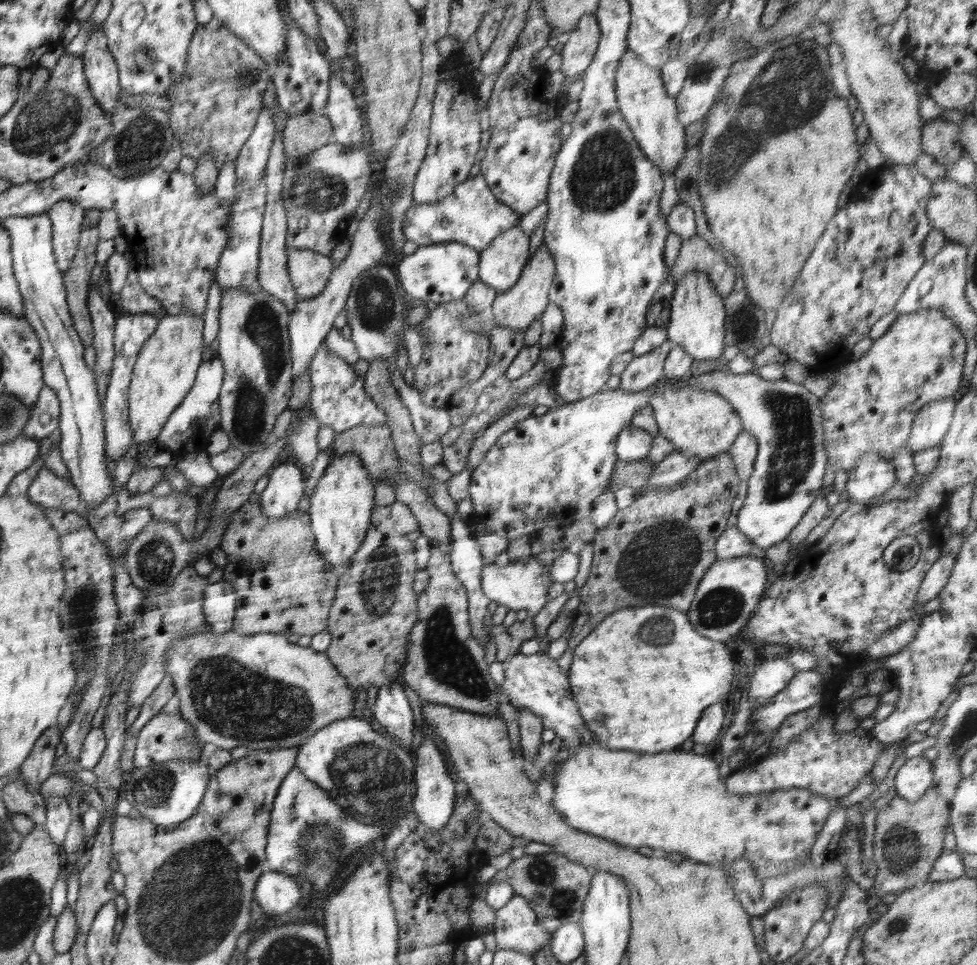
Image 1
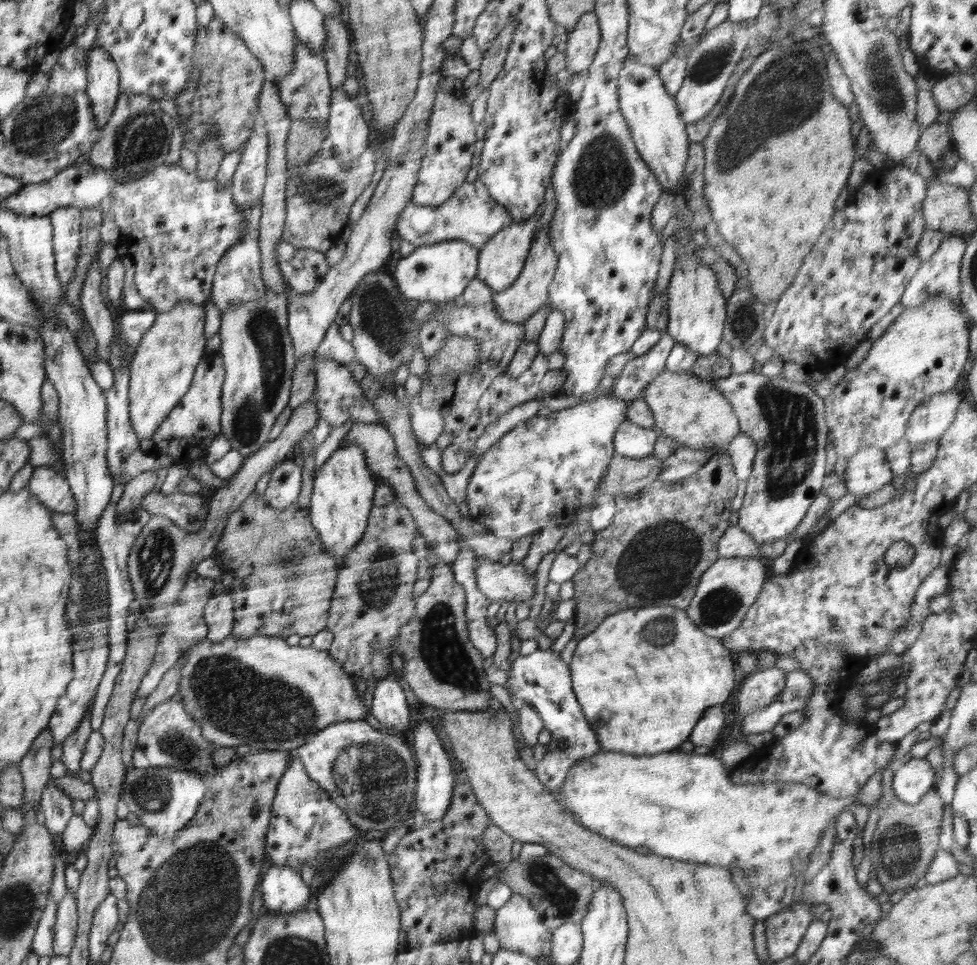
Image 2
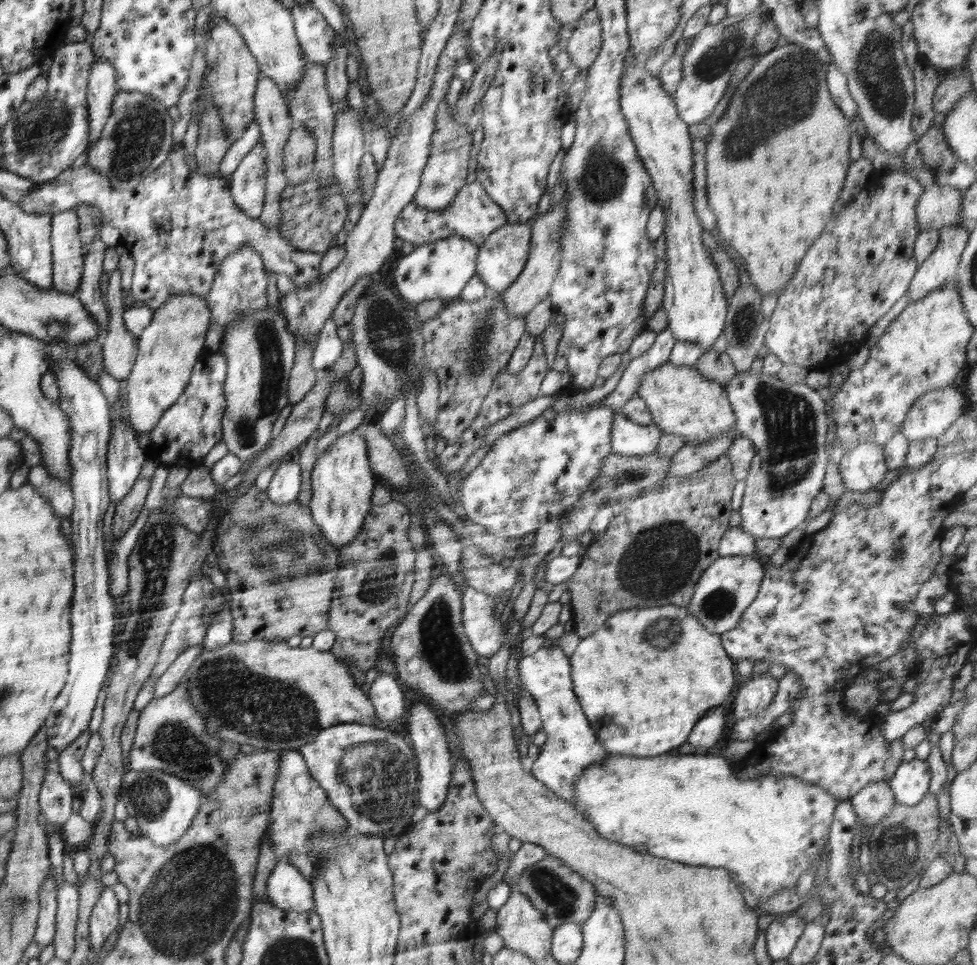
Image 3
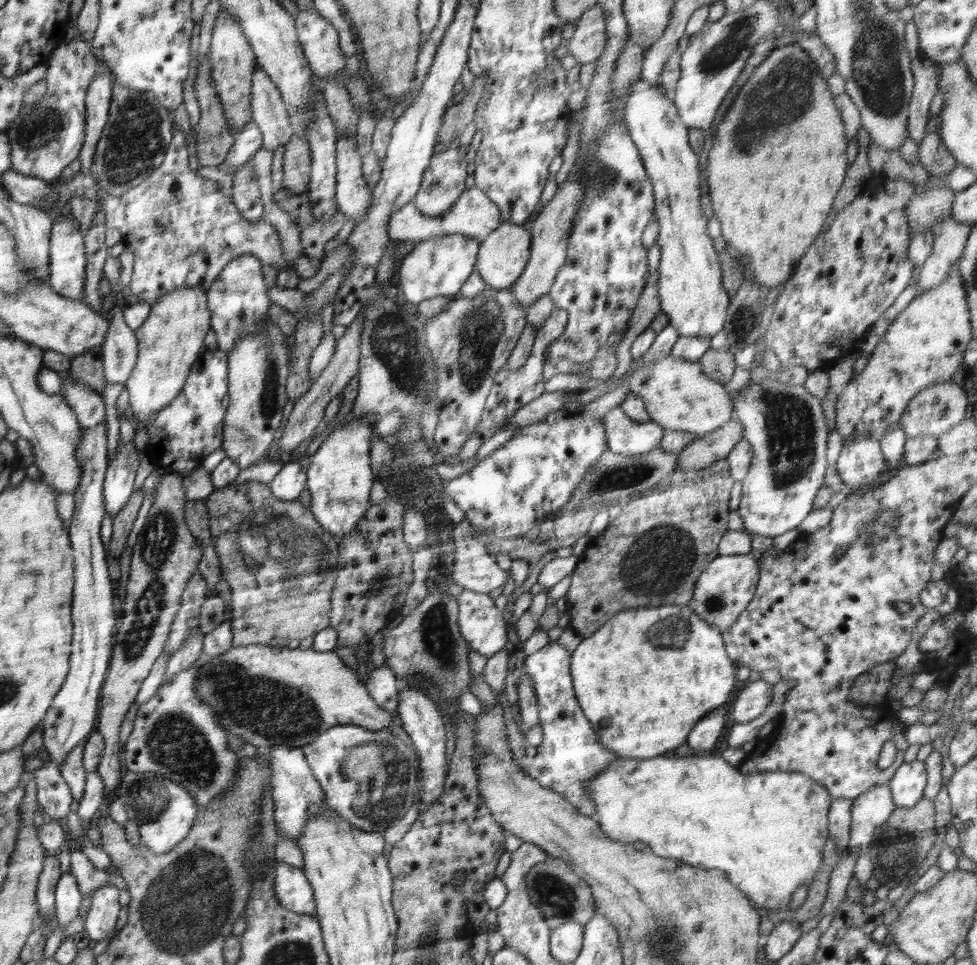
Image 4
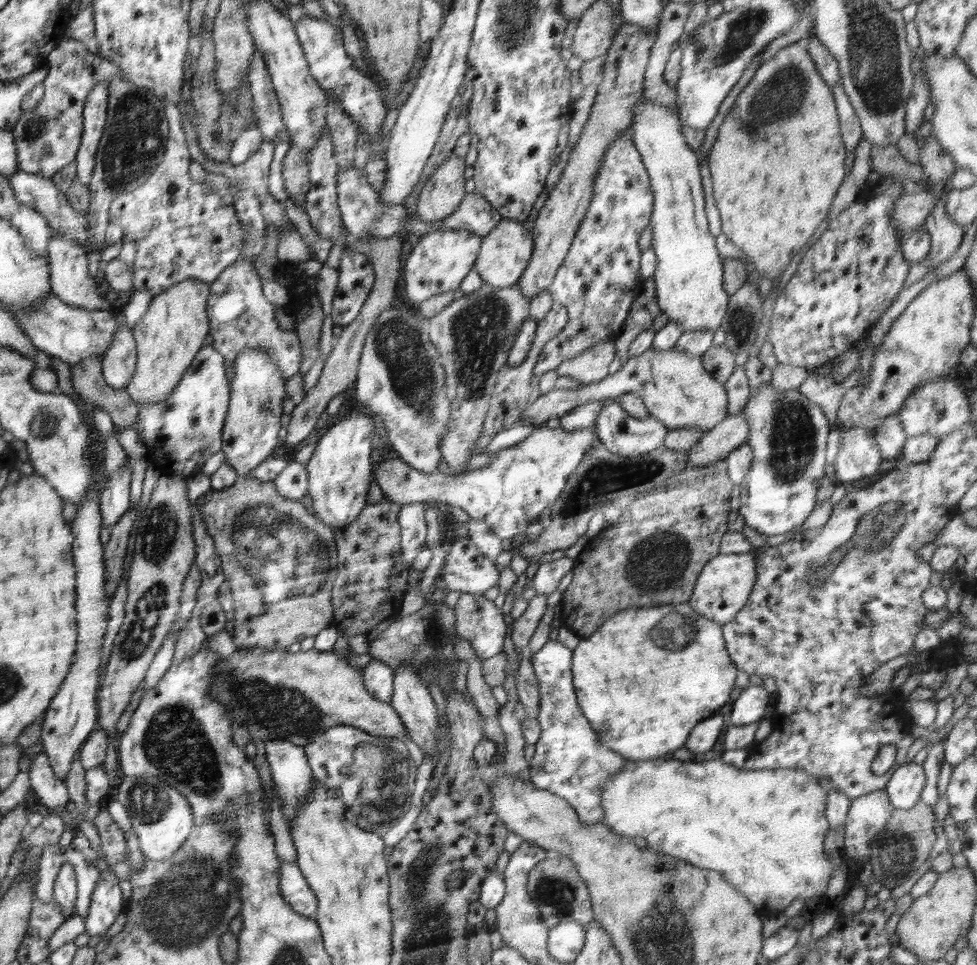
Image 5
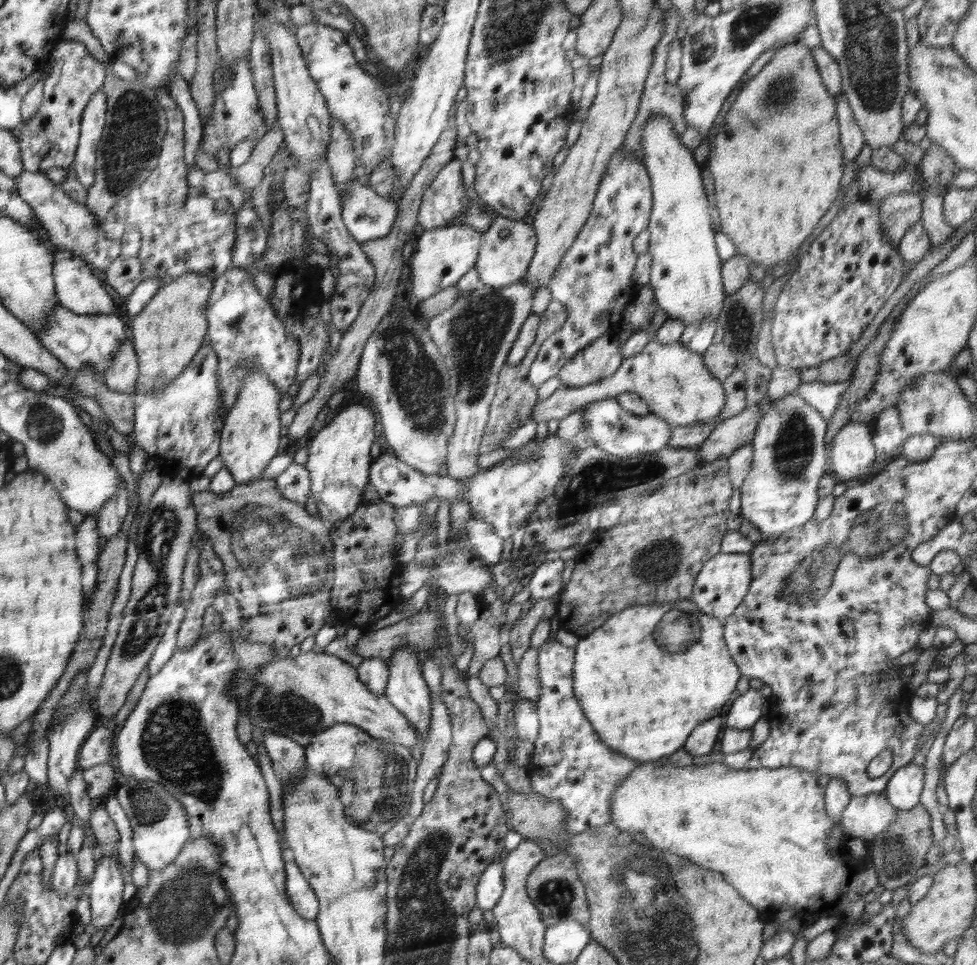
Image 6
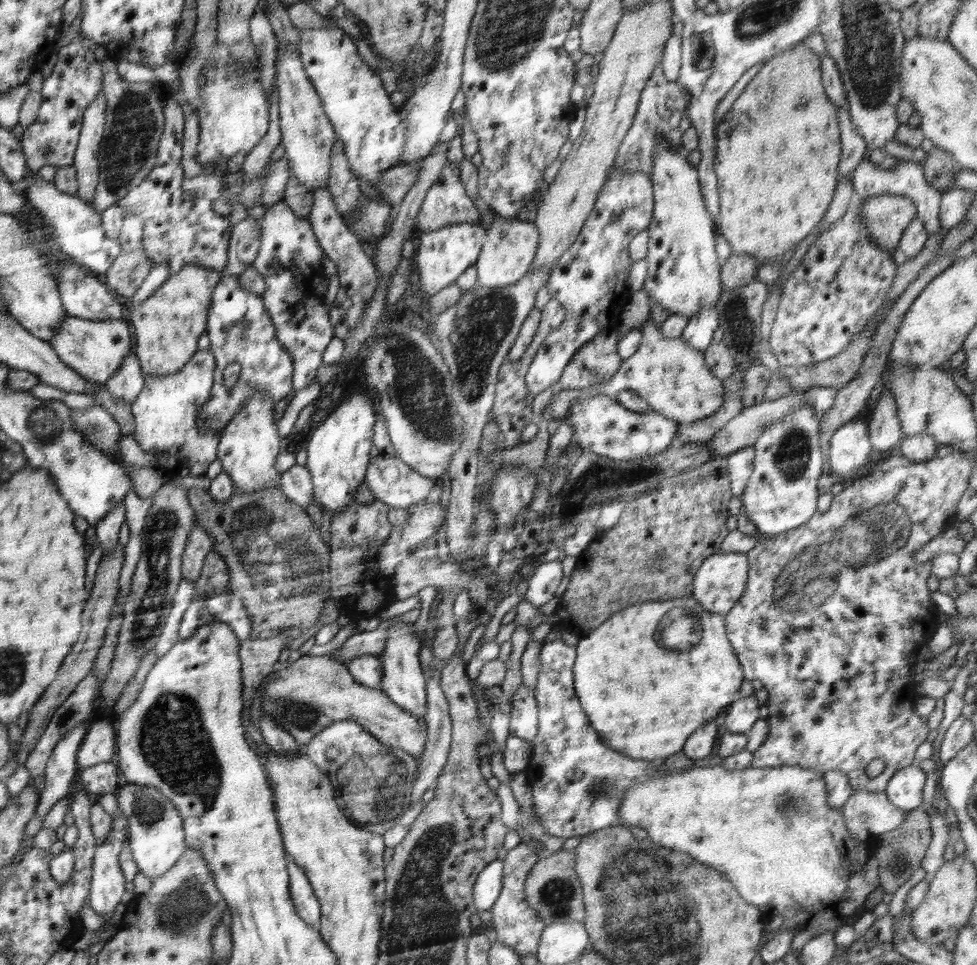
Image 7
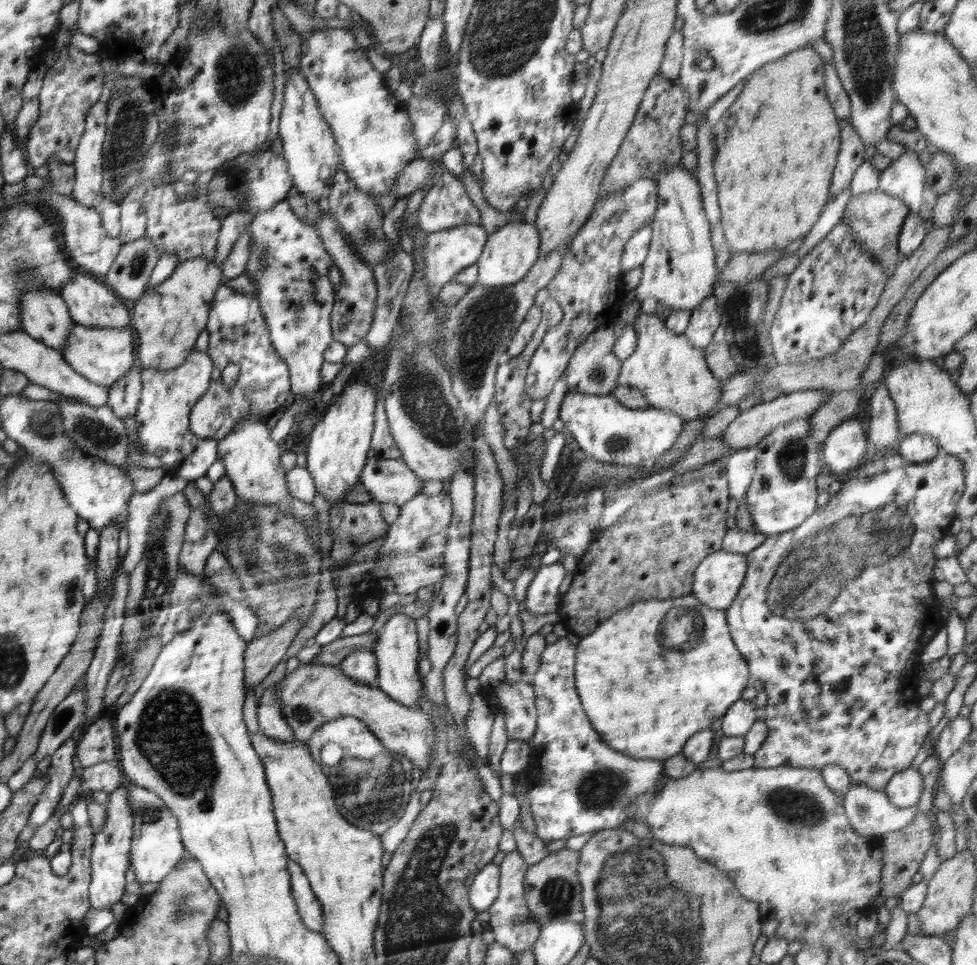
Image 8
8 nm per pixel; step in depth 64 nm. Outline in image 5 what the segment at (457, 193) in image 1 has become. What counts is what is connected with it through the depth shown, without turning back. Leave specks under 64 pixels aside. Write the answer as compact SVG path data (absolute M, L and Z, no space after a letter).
M346 166L345 170L338 171L337 175L337 201L341 212L341 222L350 235L356 238L377 236L388 238L400 229L407 230L407 236L414 234L424 236L437 230L469 230L478 236L486 236L501 220L501 214L476 191L465 193L458 208L444 220L438 222L424 222L416 214L407 212L403 204L387 205L379 199L379 194L371 187L363 171L356 166Z

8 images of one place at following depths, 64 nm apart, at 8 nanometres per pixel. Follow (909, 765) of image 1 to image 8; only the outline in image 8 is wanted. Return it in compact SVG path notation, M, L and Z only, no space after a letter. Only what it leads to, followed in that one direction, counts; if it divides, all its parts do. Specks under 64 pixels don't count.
M912 766L896 773L883 790L888 800L898 808L908 808L919 804L923 789L922 775Z

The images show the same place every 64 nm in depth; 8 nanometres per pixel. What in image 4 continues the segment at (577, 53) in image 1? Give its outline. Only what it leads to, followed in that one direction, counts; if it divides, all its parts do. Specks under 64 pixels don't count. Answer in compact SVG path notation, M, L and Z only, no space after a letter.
M592 6L575 23L576 30L566 43L570 54L580 63L594 62L606 47L606 22L600 6Z

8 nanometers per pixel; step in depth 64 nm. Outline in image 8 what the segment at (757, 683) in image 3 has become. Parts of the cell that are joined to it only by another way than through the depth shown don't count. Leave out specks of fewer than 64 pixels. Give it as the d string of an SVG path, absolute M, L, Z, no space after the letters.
M740 699L730 705L730 710L721 717L724 737L744 737L756 722L758 709L753 700Z

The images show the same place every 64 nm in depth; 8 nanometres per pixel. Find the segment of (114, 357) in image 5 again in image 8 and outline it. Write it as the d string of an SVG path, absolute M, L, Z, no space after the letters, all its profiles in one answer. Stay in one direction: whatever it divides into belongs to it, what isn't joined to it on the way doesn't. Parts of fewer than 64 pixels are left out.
M140 365L134 366L129 374L125 374L124 378L109 387L107 405L118 418L135 416L143 387L141 370Z

